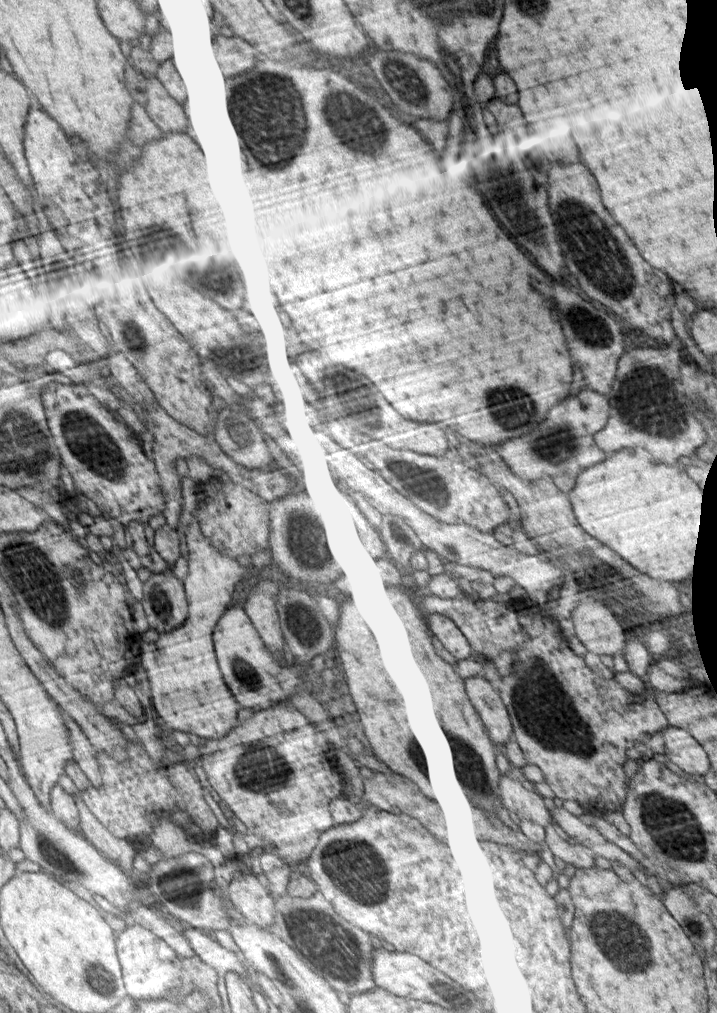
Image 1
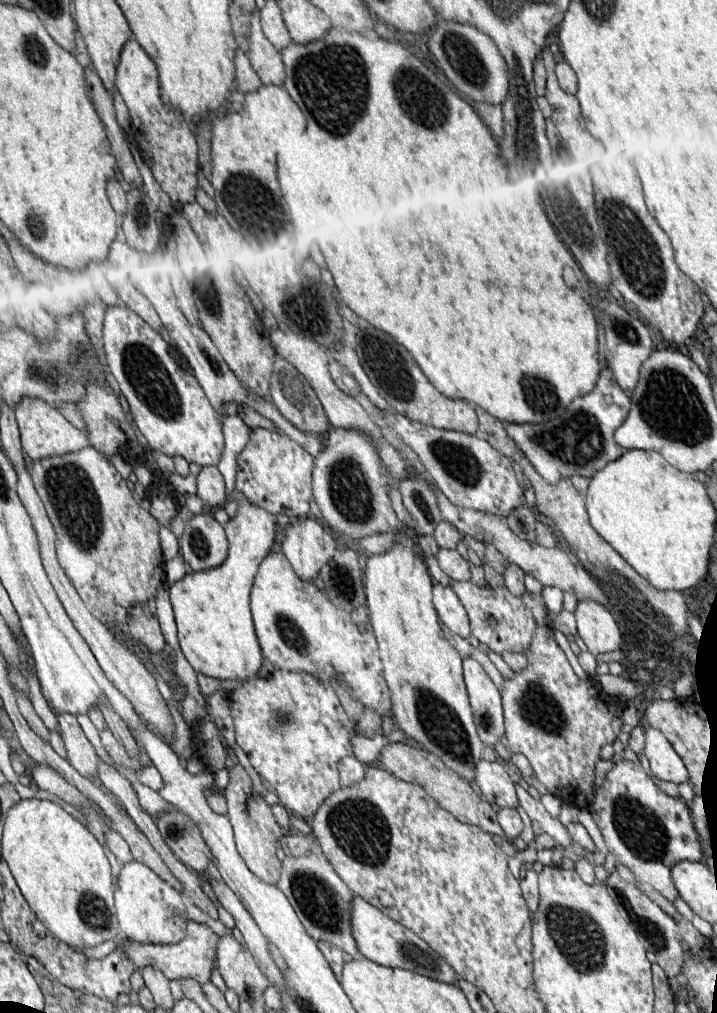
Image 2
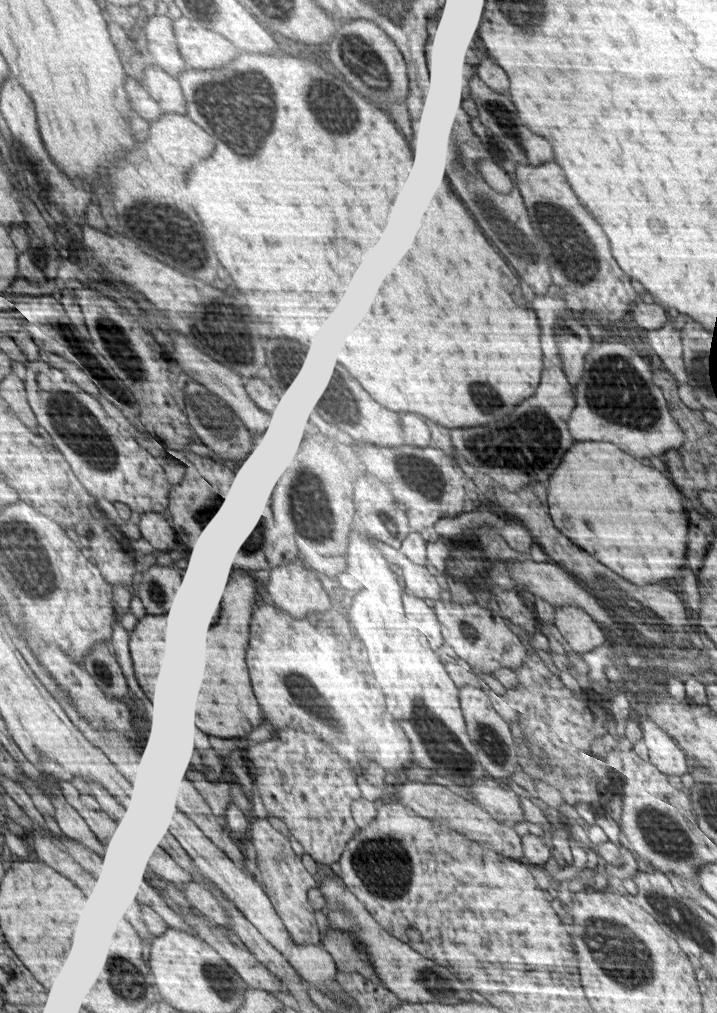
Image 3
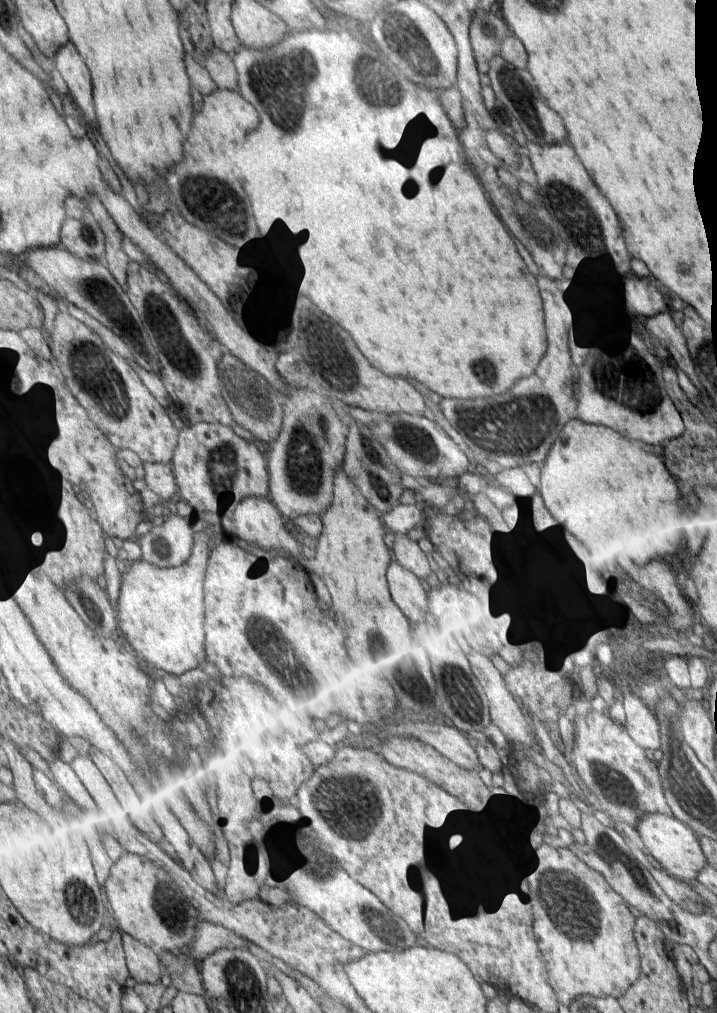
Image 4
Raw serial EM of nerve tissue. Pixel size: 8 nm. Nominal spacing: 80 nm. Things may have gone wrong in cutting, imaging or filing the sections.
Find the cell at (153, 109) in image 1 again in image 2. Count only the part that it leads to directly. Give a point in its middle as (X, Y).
(268, 61)

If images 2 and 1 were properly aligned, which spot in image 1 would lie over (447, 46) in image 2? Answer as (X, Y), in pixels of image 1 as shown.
(390, 71)

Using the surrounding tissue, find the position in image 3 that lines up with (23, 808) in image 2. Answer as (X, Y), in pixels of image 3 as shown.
(9, 873)

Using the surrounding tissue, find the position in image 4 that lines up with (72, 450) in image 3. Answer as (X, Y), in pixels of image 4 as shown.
(82, 396)

